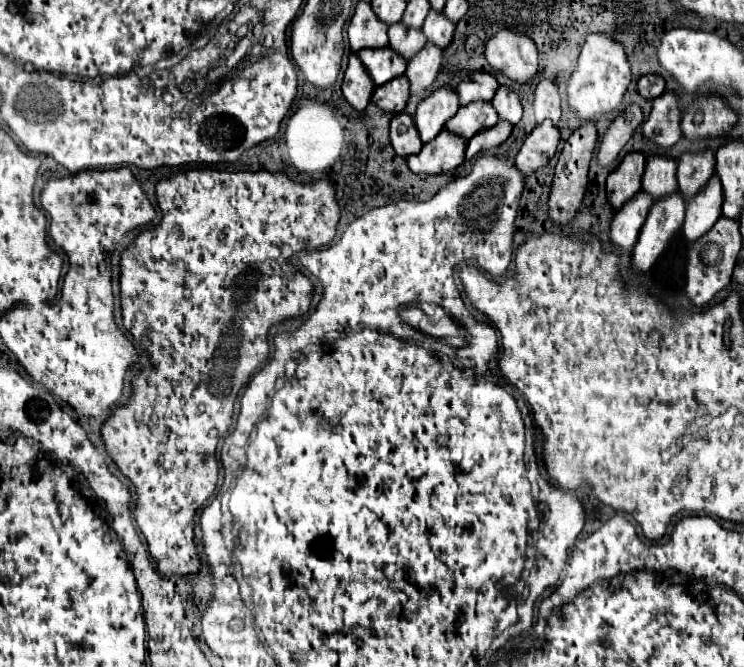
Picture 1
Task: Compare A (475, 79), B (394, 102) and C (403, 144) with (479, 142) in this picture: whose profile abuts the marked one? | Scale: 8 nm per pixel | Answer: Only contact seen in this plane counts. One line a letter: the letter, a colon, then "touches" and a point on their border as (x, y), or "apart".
A: apart
B: apart
C: apart

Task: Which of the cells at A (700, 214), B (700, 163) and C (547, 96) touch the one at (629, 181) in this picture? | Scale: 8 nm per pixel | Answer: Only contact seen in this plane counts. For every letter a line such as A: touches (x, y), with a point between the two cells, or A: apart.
A: apart
B: apart
C: apart

